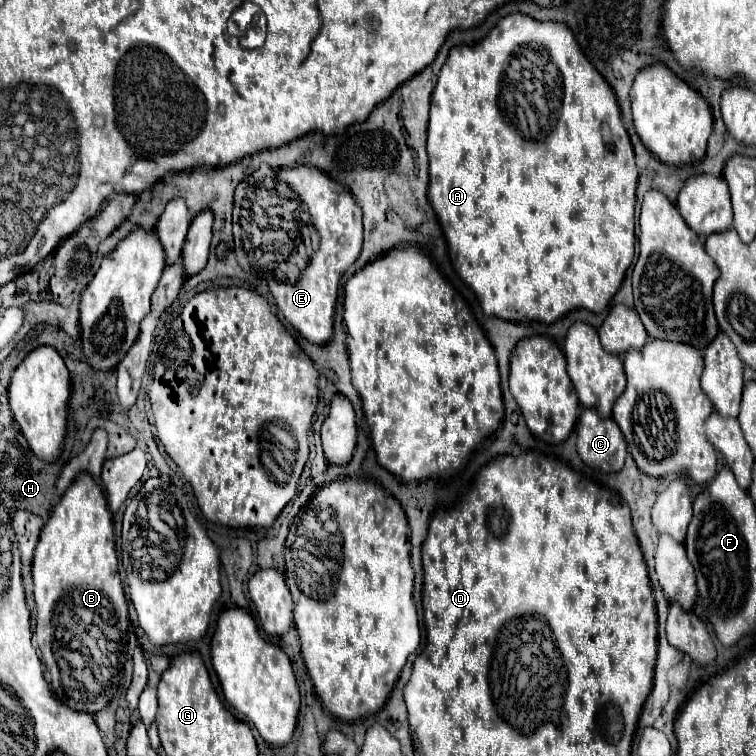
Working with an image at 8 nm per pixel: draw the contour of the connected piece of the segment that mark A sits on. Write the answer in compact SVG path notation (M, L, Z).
M525 14L505 16L481 42L475 46L455 46L449 50L437 86L431 96L431 118L427 128L427 154L429 154L429 188L427 200L431 202L443 236L449 246L449 256L455 272L477 294L485 316L497 316L509 322L543 322L553 324L563 314L585 308L589 312L603 312L613 294L619 290L625 270L635 256L635 186L637 168L635 154L627 130L621 122L621 110L611 86L583 56L573 32L561 22L535 22Z

